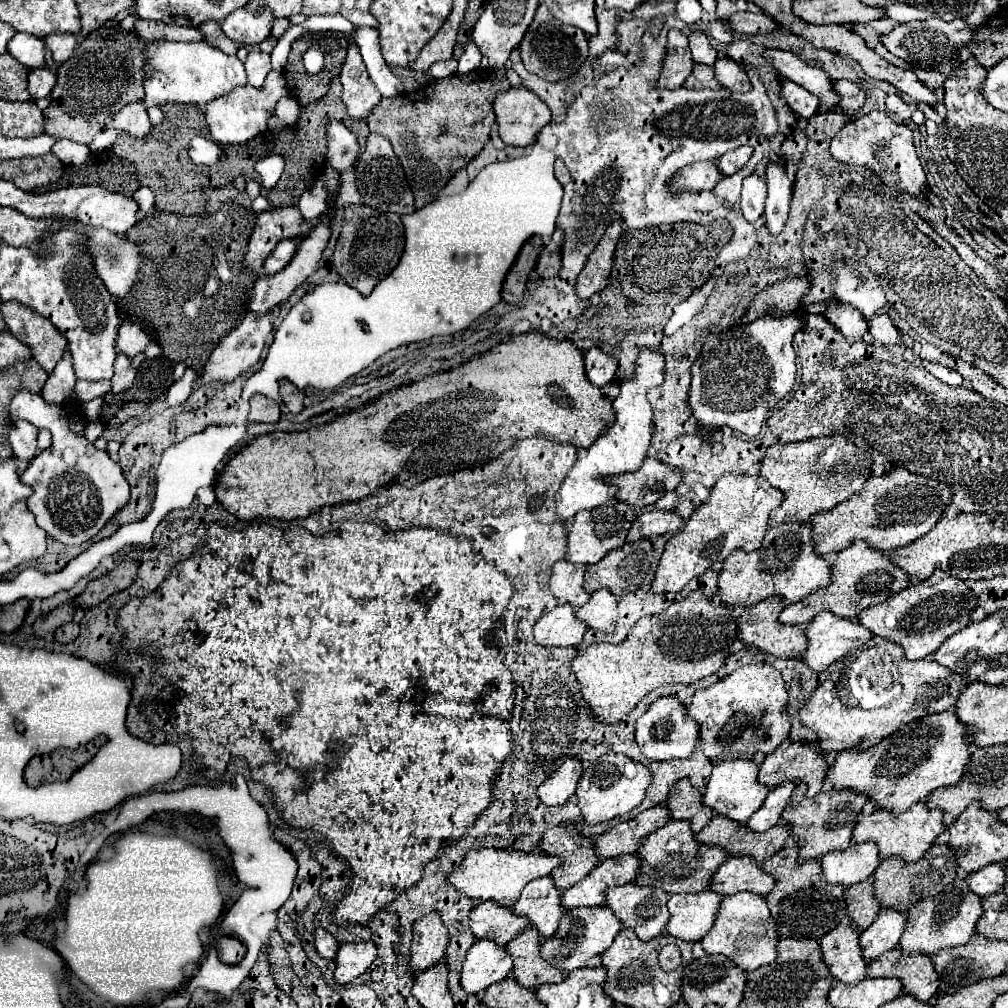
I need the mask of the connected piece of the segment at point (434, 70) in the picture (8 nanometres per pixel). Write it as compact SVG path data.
M454 58L448 61L437 62L433 64L428 70L428 74L430 76L434 76L434 78L442 79L447 78L455 73L458 65L458 61Z

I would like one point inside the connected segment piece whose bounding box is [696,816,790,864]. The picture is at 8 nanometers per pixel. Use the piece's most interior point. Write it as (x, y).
(736, 838)

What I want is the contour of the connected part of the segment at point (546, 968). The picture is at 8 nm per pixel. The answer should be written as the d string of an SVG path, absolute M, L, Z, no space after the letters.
M526 928L522 934L518 934L506 950L514 958L514 970L512 976L526 988L538 988L546 982L562 982L564 974L558 968L552 968L538 956L540 940L538 932L534 928Z

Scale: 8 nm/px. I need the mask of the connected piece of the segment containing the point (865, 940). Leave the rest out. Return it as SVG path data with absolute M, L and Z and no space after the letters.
M880 912L874 924L862 932L860 946L864 958L870 962L880 954L884 954L886 950L896 948L904 924L906 916L902 916L902 912Z

